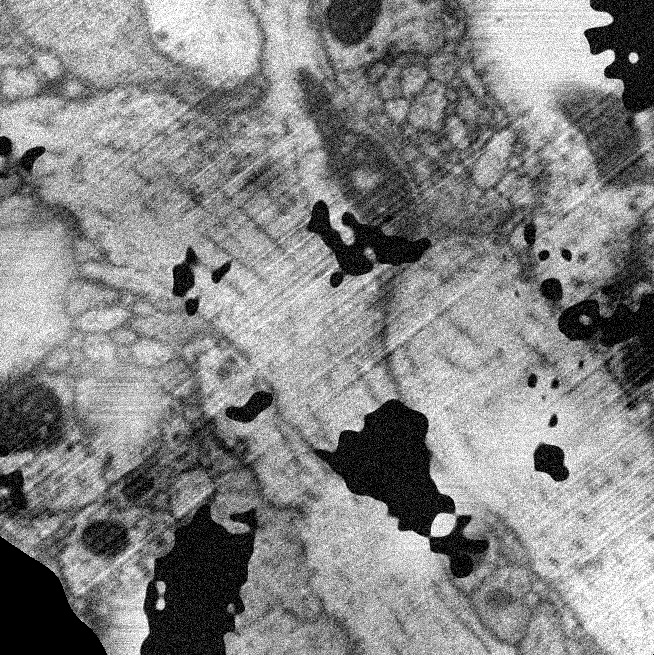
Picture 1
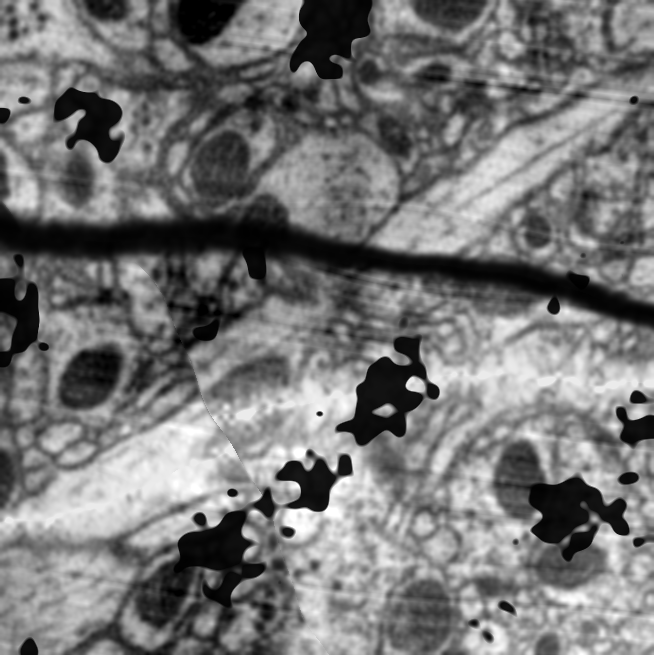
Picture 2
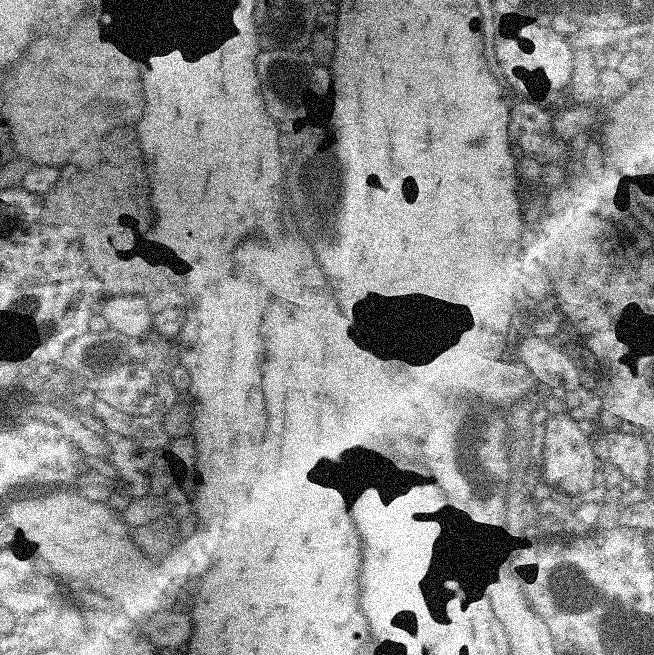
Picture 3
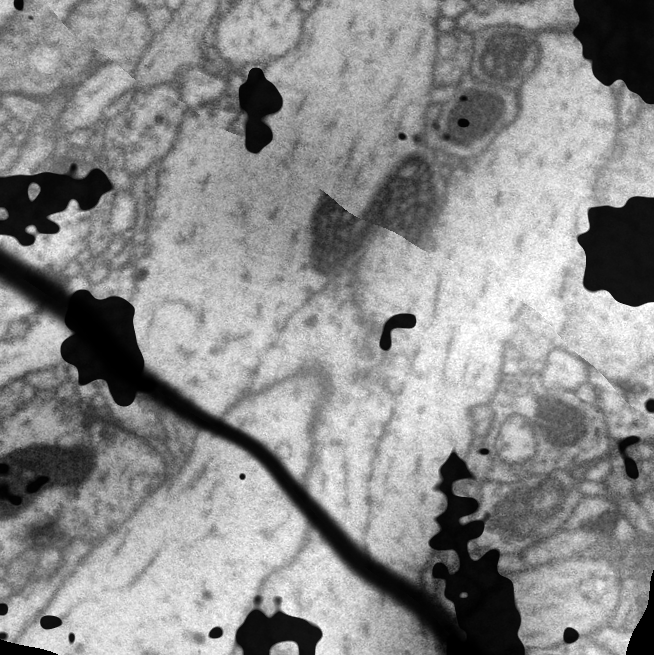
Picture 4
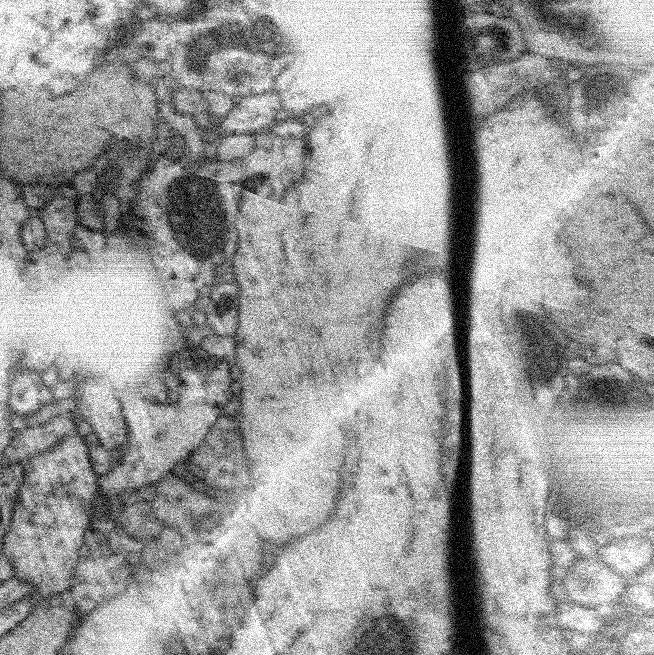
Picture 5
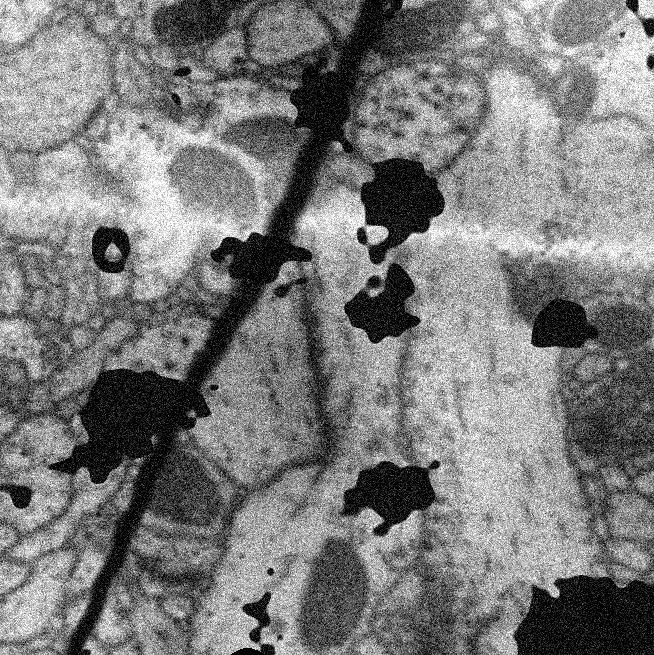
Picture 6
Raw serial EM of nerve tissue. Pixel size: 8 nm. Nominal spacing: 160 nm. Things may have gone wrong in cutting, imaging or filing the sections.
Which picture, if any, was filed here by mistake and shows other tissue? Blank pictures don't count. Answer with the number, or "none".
2

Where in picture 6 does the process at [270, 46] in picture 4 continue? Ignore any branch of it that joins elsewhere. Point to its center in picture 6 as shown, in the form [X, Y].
[283, 30]

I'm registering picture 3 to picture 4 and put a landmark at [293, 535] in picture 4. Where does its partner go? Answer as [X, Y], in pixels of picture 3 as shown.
[342, 585]

